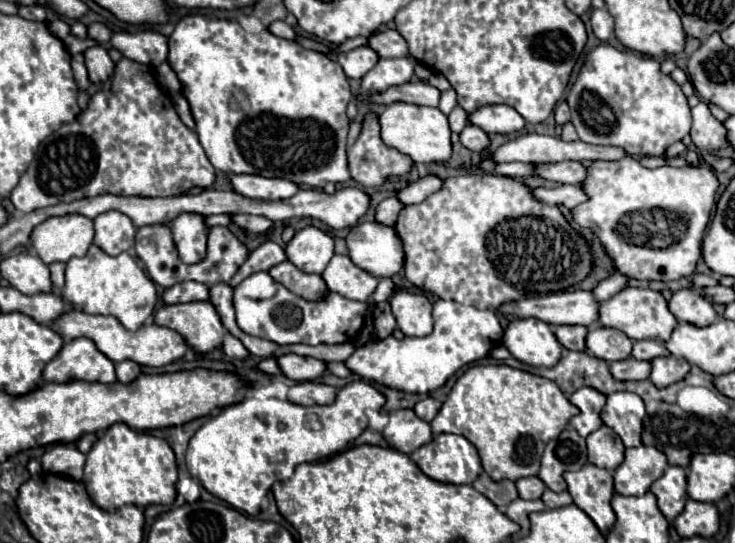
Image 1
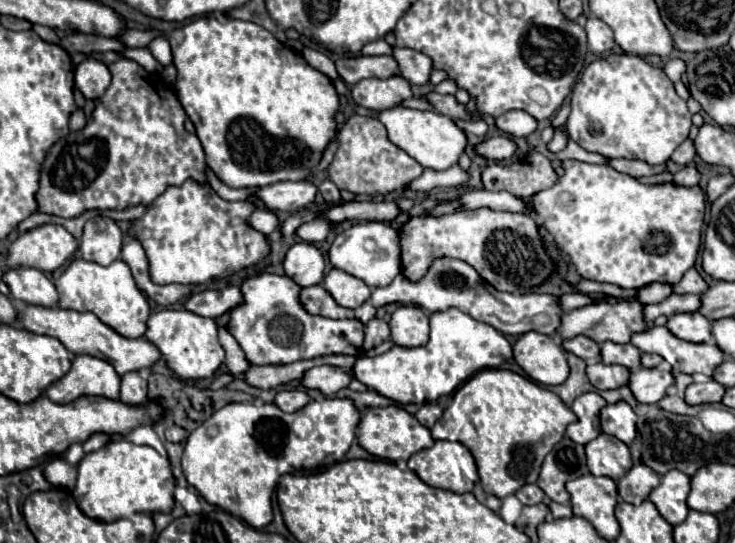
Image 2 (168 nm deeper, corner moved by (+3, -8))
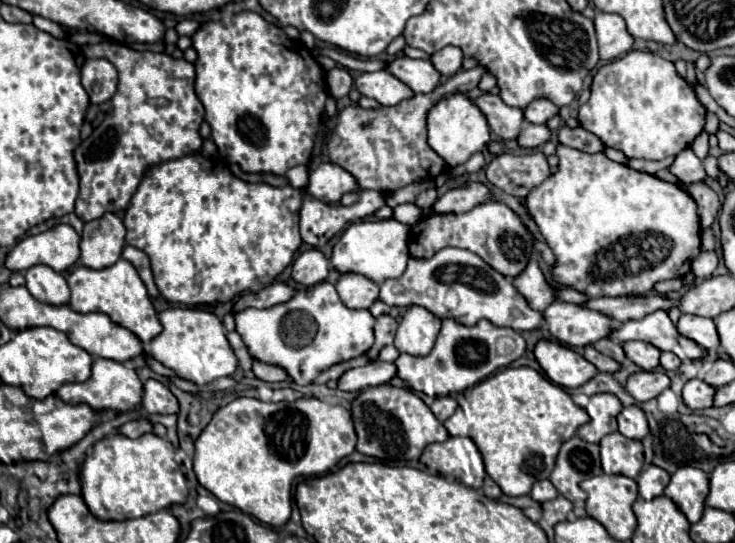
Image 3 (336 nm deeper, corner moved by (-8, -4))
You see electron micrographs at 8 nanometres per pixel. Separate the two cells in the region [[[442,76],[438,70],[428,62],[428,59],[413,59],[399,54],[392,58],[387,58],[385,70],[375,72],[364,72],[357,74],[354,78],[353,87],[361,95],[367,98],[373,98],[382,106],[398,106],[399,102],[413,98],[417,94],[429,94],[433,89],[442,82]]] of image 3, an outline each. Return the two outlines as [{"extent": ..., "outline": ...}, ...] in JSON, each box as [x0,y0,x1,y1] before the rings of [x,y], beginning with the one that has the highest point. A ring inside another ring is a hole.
[{"extent":[385,54,443,94],"outline":[[[402,54],[387,58],[385,70],[395,78],[399,78],[401,82],[405,82],[417,94],[433,92],[443,80],[428,59],[413,59]]]},{"extent":[353,69,415,106],"outline":[[[384,69],[357,74],[353,87],[361,95],[375,99],[382,106],[398,106],[399,102],[415,96],[415,91],[405,82],[401,82]]]}]

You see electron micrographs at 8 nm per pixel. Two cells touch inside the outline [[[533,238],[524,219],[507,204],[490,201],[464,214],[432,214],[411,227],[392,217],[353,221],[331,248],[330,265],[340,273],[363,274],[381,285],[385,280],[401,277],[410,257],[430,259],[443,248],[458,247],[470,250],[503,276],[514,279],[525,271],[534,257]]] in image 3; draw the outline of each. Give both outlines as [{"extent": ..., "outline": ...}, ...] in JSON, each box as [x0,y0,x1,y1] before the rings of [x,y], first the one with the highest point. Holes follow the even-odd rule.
[{"extent":[408,201,534,279],"outline":[[[490,201],[479,204],[464,214],[432,214],[411,225],[408,248],[410,257],[417,259],[430,259],[439,250],[447,247],[467,249],[503,276],[514,279],[525,271],[528,262],[534,257],[533,238],[524,219],[507,204]]]},{"extent":[330,217,410,285],"outline":[[[392,217],[384,220],[368,218],[353,221],[348,223],[335,247],[331,248],[330,265],[340,273],[363,274],[381,285],[385,280],[401,277],[406,270],[410,258],[409,236],[410,227]]]}]

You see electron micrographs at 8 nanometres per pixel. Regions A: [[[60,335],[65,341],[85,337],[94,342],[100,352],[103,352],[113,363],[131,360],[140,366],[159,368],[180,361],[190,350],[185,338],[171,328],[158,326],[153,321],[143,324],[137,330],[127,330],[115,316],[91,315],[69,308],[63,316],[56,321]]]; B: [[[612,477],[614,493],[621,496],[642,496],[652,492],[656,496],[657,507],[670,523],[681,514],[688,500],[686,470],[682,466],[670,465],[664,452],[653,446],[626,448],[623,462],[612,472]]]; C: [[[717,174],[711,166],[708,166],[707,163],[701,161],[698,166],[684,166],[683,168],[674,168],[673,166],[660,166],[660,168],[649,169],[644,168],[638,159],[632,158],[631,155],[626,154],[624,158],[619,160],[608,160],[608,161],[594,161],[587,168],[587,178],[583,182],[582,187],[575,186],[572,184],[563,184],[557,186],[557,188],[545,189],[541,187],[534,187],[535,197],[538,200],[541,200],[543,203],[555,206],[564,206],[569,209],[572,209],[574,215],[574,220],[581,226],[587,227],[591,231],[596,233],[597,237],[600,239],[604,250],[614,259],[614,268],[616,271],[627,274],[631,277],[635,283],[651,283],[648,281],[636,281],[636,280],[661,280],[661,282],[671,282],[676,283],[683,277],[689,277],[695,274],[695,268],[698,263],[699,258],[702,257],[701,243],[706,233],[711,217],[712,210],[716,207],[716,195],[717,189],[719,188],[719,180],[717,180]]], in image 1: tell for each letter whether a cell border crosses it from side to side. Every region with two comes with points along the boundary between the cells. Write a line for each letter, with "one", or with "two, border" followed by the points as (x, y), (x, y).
A: one
B: two, border (669, 464), (649, 487), (650, 490)
C: two, border (582, 187), (588, 195), (588, 199), (572, 209)

